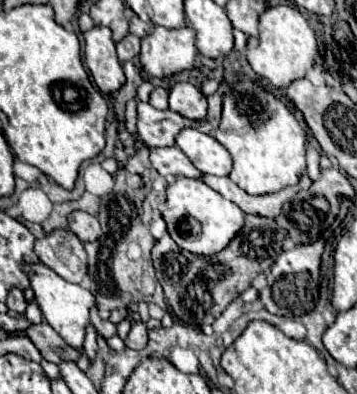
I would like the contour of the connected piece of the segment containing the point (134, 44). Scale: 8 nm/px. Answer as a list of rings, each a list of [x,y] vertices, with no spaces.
[[[126,34],[124,40],[116,42],[116,52],[118,52],[118,60],[124,64],[128,60],[132,60],[134,56],[140,54],[140,38],[134,34]]]

